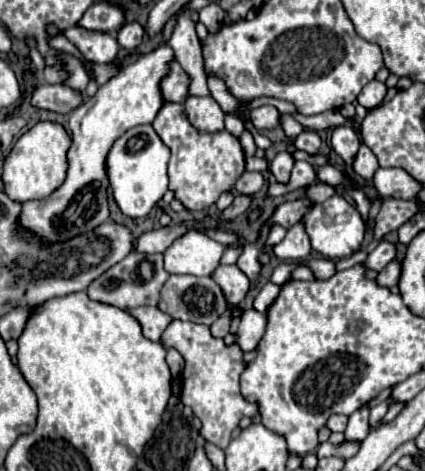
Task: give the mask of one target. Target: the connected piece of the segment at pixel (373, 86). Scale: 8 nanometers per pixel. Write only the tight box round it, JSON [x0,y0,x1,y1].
[358,80,386,110]

